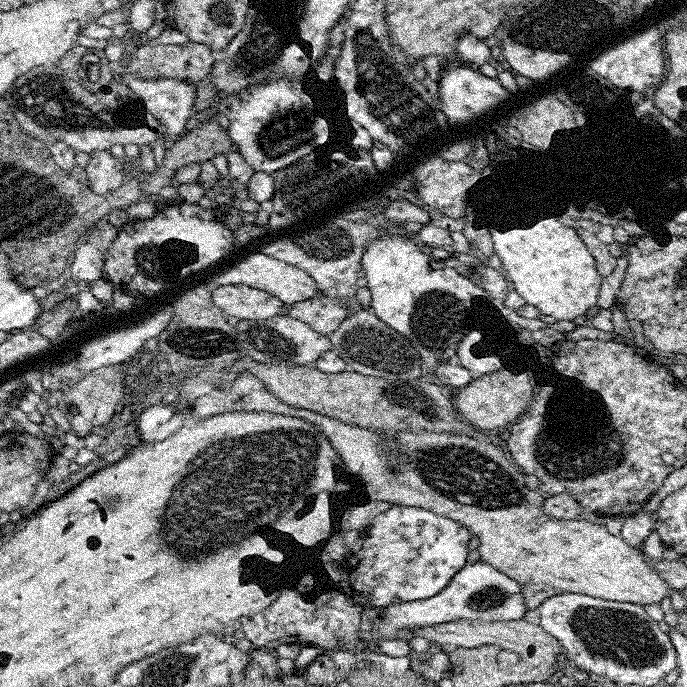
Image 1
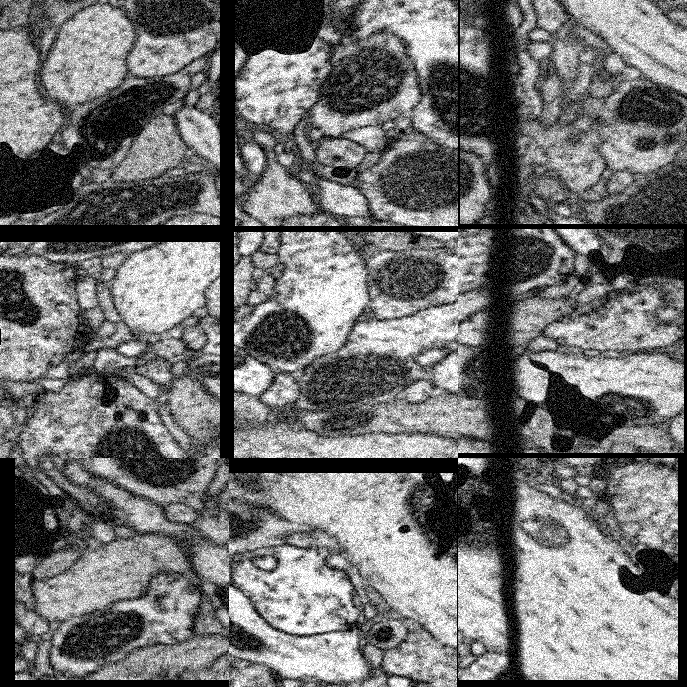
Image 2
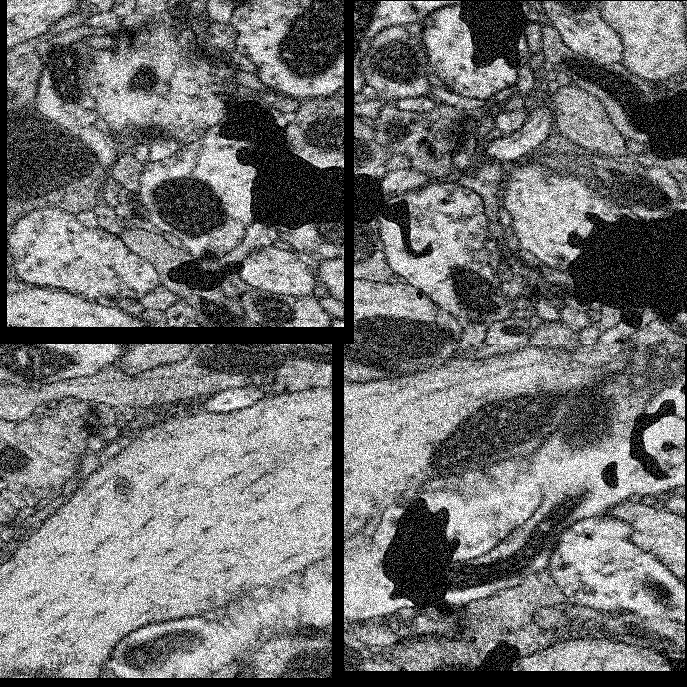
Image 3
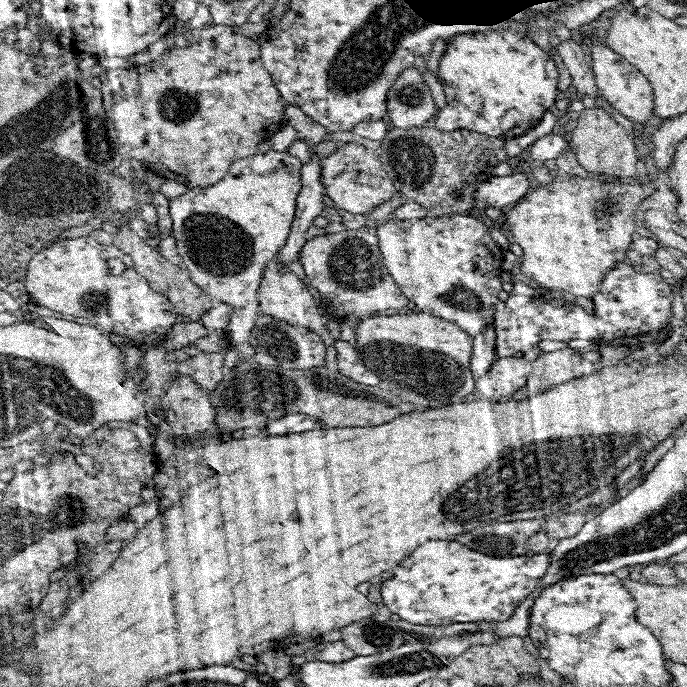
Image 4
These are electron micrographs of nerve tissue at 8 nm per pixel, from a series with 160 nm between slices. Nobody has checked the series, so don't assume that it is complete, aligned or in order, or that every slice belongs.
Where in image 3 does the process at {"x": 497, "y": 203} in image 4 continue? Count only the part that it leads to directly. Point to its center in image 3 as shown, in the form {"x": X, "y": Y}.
{"x": 537, "y": 125}

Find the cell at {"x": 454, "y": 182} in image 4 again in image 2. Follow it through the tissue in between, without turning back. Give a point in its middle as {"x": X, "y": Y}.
{"x": 340, "y": 154}

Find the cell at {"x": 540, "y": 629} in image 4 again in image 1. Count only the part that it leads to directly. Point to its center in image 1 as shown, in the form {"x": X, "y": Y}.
{"x": 615, "y": 641}

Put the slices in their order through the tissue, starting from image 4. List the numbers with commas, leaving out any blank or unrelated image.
4, 3, 2, 1

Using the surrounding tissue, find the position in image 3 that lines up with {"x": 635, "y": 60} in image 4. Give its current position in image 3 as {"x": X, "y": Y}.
{"x": 607, "y": 20}

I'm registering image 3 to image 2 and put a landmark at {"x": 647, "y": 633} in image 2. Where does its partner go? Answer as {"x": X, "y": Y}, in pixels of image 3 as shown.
{"x": 26, "y": 586}

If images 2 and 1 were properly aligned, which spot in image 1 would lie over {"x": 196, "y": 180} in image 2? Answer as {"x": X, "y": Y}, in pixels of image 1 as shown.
{"x": 503, "y": 149}

